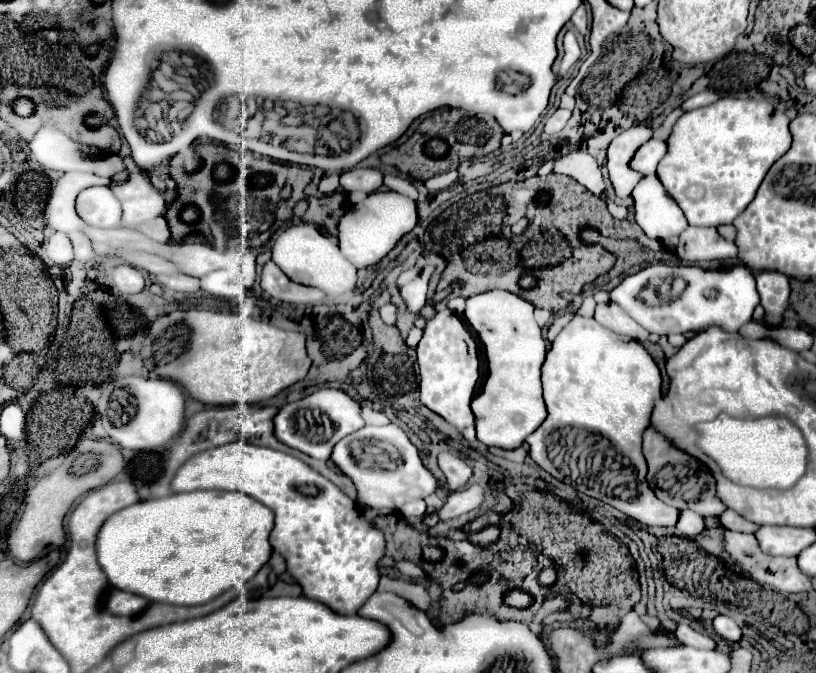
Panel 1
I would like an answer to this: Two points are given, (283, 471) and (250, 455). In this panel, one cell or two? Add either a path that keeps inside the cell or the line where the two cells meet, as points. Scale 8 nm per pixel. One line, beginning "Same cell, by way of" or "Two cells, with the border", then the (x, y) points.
Same cell, by way of (267, 467)

